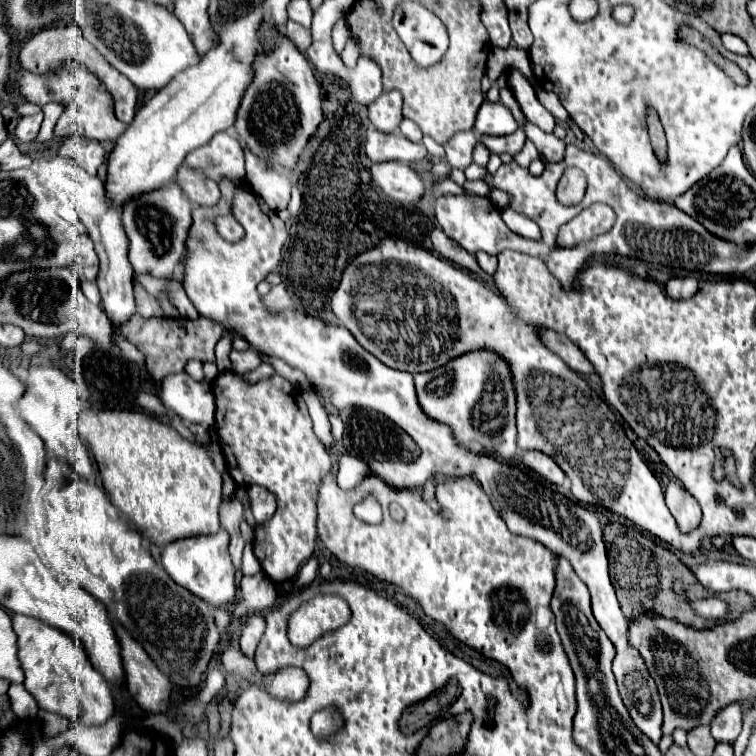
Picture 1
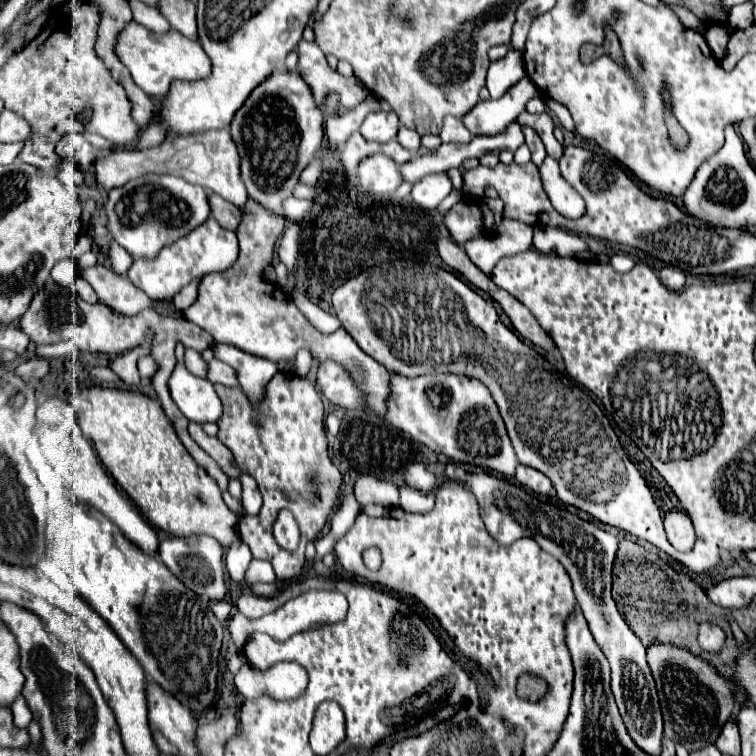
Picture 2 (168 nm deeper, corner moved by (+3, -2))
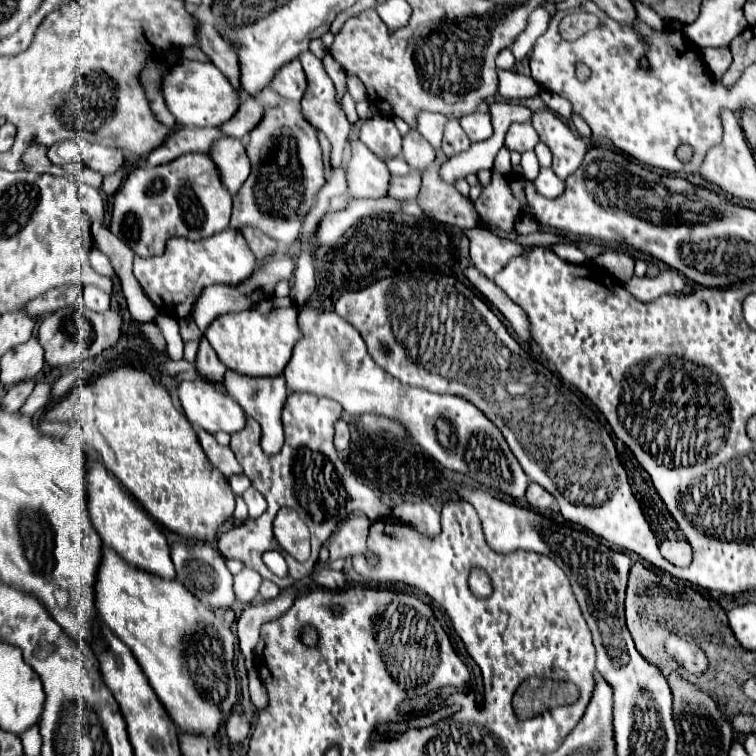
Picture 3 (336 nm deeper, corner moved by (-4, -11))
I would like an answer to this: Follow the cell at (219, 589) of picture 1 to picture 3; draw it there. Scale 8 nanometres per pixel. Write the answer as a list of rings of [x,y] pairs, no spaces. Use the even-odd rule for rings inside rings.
[[[175,543],[171,545],[171,559],[175,563],[177,579],[205,605],[227,609],[233,605],[233,575],[225,567],[225,557],[213,547],[213,545],[187,545],[187,543]]]

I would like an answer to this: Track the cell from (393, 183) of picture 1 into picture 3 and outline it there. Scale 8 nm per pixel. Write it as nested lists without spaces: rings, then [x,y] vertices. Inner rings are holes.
[[[351,141],[351,157],[347,161],[347,181],[349,181],[349,193],[353,197],[369,197],[379,199],[387,195],[387,187],[391,183],[391,173],[387,171],[387,163],[379,159],[373,151],[369,151],[361,141]]]

